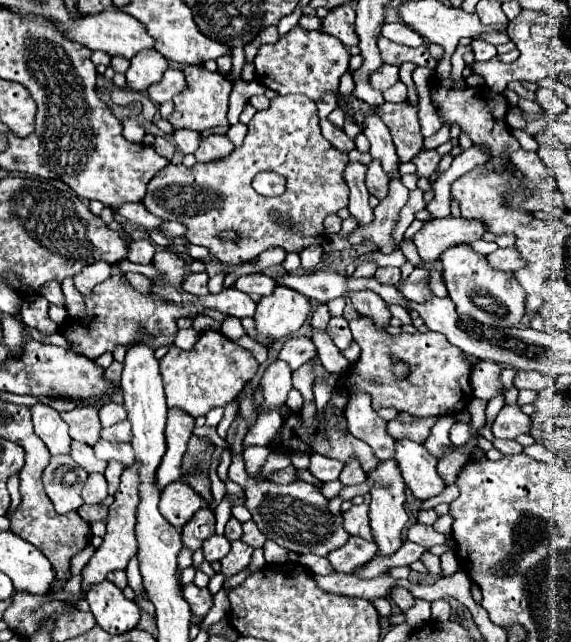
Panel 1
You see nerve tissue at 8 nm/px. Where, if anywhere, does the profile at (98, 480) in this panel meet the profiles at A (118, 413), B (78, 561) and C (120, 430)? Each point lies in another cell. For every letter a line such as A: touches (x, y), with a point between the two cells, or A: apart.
A: apart
B: apart
C: apart

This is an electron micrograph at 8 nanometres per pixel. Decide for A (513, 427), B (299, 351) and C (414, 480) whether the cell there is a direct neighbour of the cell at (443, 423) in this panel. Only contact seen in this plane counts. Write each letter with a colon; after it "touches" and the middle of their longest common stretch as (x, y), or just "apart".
A: apart
B: apart
C: touches (429, 452)

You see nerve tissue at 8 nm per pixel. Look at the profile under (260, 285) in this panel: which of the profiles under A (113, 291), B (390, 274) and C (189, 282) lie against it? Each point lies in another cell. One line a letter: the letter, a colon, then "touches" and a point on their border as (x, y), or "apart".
A: touches (241, 291)
B: apart
C: apart

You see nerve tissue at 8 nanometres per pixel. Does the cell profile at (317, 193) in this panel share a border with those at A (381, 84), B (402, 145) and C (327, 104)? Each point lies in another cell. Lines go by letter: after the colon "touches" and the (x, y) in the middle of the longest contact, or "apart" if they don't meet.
A: apart
B: apart
C: touches (317, 112)

